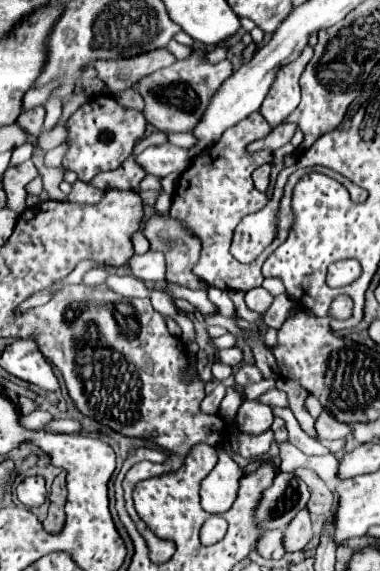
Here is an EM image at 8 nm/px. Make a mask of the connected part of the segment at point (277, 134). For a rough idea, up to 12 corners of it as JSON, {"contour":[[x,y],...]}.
{"contour":[[278,125],[266,139],[248,149],[280,149],[290,143],[296,125]]}

